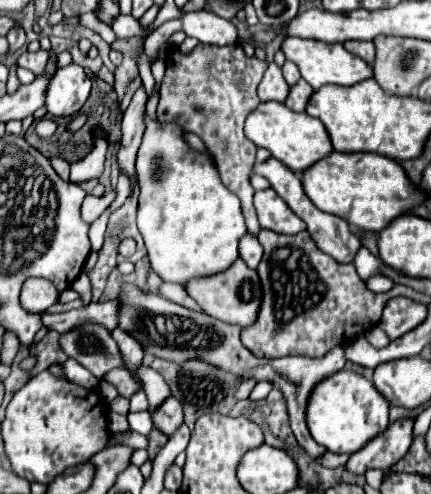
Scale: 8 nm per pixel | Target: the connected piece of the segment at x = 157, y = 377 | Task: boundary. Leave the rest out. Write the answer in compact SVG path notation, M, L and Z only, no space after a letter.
M143 364L135 370L135 376L141 380L141 384L145 388L145 394L149 400L149 412L153 414L153 408L159 408L171 396L171 390L157 370L147 368Z

